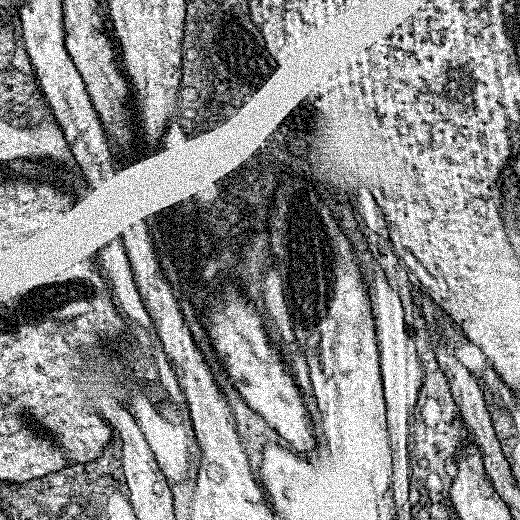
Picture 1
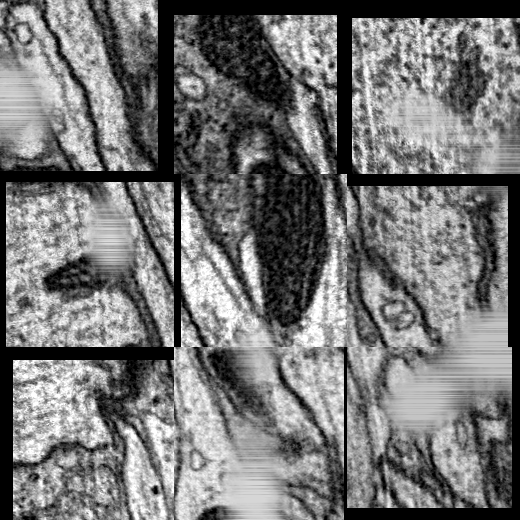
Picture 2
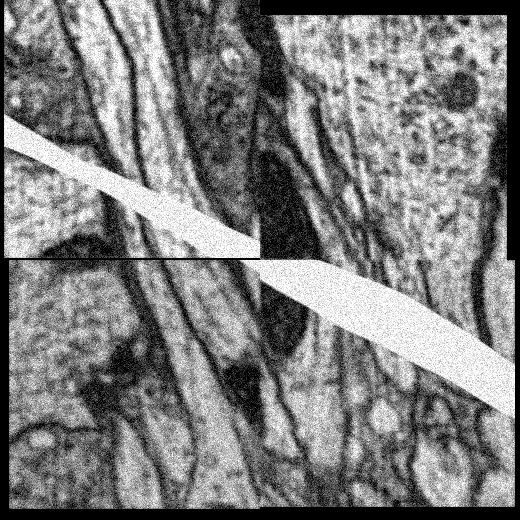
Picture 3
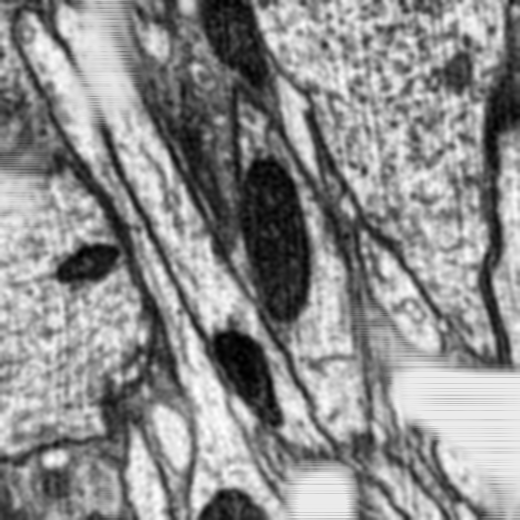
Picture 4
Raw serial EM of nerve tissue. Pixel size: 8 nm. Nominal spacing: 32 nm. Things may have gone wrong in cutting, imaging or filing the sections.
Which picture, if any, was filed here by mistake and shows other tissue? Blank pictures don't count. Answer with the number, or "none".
none

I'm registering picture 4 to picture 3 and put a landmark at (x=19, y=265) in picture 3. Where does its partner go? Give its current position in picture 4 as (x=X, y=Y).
(x=32, y=292)

